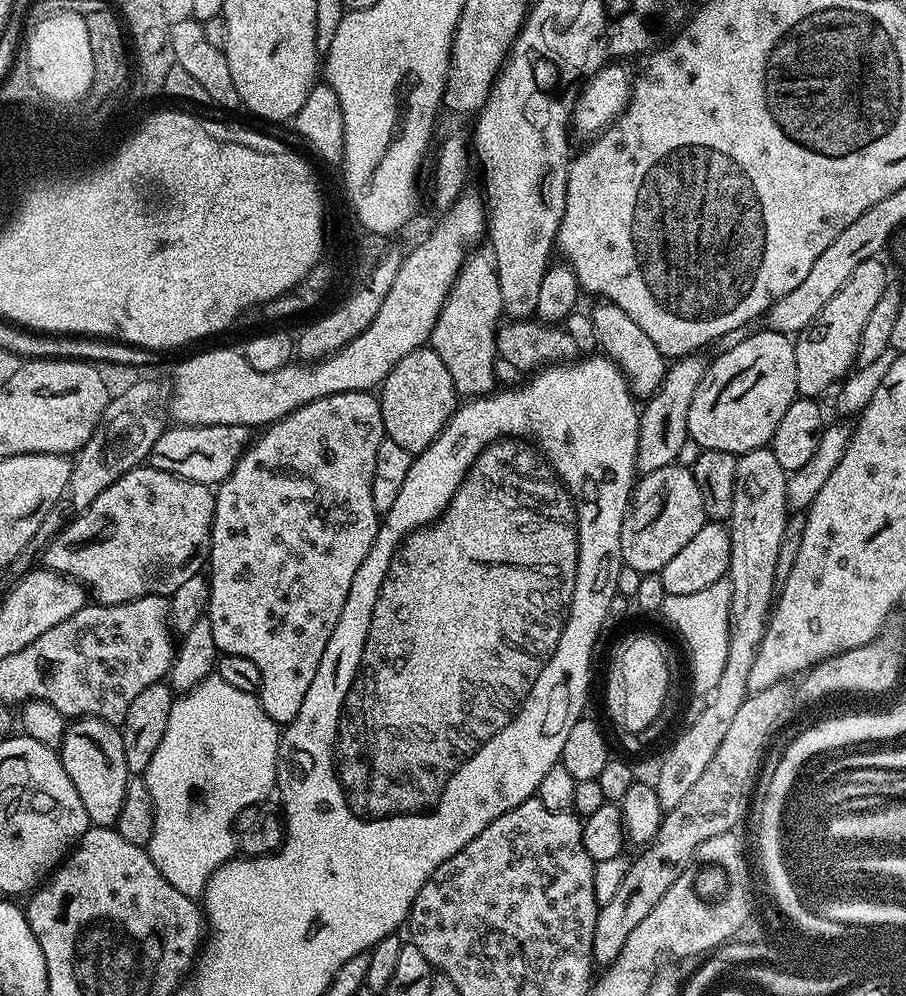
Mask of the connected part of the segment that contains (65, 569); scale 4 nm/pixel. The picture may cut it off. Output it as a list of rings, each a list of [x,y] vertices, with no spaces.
[[[141,466],[122,474],[84,512],[77,512],[42,550],[43,567],[83,584],[98,604],[125,604],[143,596],[171,598],[174,590],[189,578],[201,575],[212,545],[212,523],[216,493],[207,484],[190,482],[181,476]]]

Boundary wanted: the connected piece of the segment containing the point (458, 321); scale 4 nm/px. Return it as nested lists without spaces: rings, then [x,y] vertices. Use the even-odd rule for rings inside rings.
[[[487,255],[472,256],[465,259],[460,267],[458,278],[438,314],[438,322],[434,322],[430,346],[442,358],[446,370],[450,370],[450,378],[454,382],[457,393],[464,398],[486,396],[493,391],[492,359],[497,359],[496,334],[502,324],[504,307],[502,306],[502,290],[498,286],[498,274],[495,263]]]

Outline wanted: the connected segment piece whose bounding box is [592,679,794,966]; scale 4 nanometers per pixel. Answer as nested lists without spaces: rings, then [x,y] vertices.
[[[787,679],[779,680],[774,682],[774,686],[766,686],[765,688],[757,688],[749,691],[748,695],[744,697],[742,706],[738,706],[738,714],[734,714],[733,720],[730,722],[730,727],[726,729],[726,735],[722,737],[722,742],[718,745],[718,750],[714,750],[714,758],[710,758],[710,766],[706,766],[705,772],[699,776],[698,782],[694,782],[694,786],[690,786],[690,790],[686,790],[686,795],[683,796],[682,802],[678,802],[678,806],[667,809],[663,813],[660,821],[660,829],[656,831],[656,837],[652,839],[651,844],[647,845],[643,849],[644,854],[637,858],[632,863],[629,863],[626,874],[622,878],[621,885],[618,886],[618,890],[614,893],[614,898],[605,904],[599,905],[596,914],[596,925],[594,926],[594,946],[592,947],[592,959],[597,965],[607,966],[614,962],[614,958],[618,958],[618,954],[622,954],[622,946],[626,946],[626,938],[630,938],[630,933],[634,931],[634,926],[638,926],[638,922],[642,922],[642,918],[646,918],[646,914],[650,914],[650,910],[654,910],[654,906],[658,906],[658,902],[662,898],[662,894],[666,894],[666,890],[670,890],[670,886],[674,886],[674,882],[678,878],[678,874],[682,874],[684,868],[688,867],[691,863],[692,857],[695,851],[701,846],[702,843],[706,842],[707,839],[712,839],[715,836],[722,835],[724,833],[731,833],[735,824],[739,822],[744,816],[744,811],[748,808],[748,795],[752,792],[752,783],[756,780],[756,775],[760,772],[760,763],[764,760],[764,747],[768,744],[768,735],[775,730],[780,724],[780,719],[788,712],[788,707],[792,704],[792,692],[794,696],[794,688],[792,688]]]

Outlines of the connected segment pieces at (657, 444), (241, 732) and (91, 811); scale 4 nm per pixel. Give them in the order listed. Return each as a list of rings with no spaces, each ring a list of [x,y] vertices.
[[[700,354],[681,356],[667,365],[664,380],[653,396],[647,397],[640,408],[640,425],[638,426],[638,450],[636,451],[636,470],[643,474],[662,470],[662,466],[677,463],[679,450],[689,438],[688,419],[690,402],[702,382],[706,371],[706,360]]]
[[[215,674],[173,699],[166,734],[162,734],[162,742],[142,775],[154,802],[154,834],[146,851],[174,890],[193,898],[203,897],[214,870],[237,855],[236,817],[242,810],[264,802],[260,800],[271,792],[273,795],[276,788],[281,731],[281,725],[274,723],[260,705],[257,693],[237,690]]]
[[[93,716],[73,719],[65,727],[58,755],[66,774],[70,774],[70,782],[74,782],[74,790],[78,790],[78,798],[82,798],[89,825],[113,827],[118,822],[118,814],[122,814],[122,798],[126,798],[126,782],[130,775],[120,728]]]

